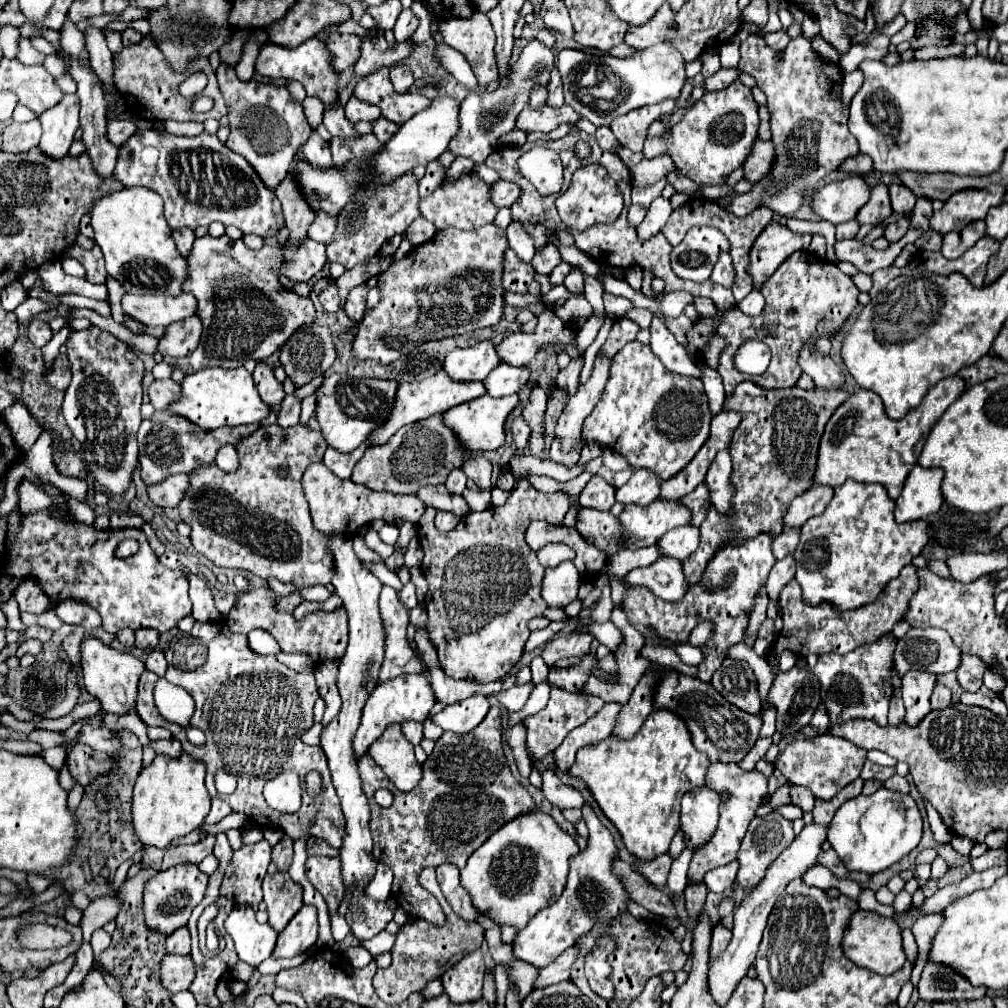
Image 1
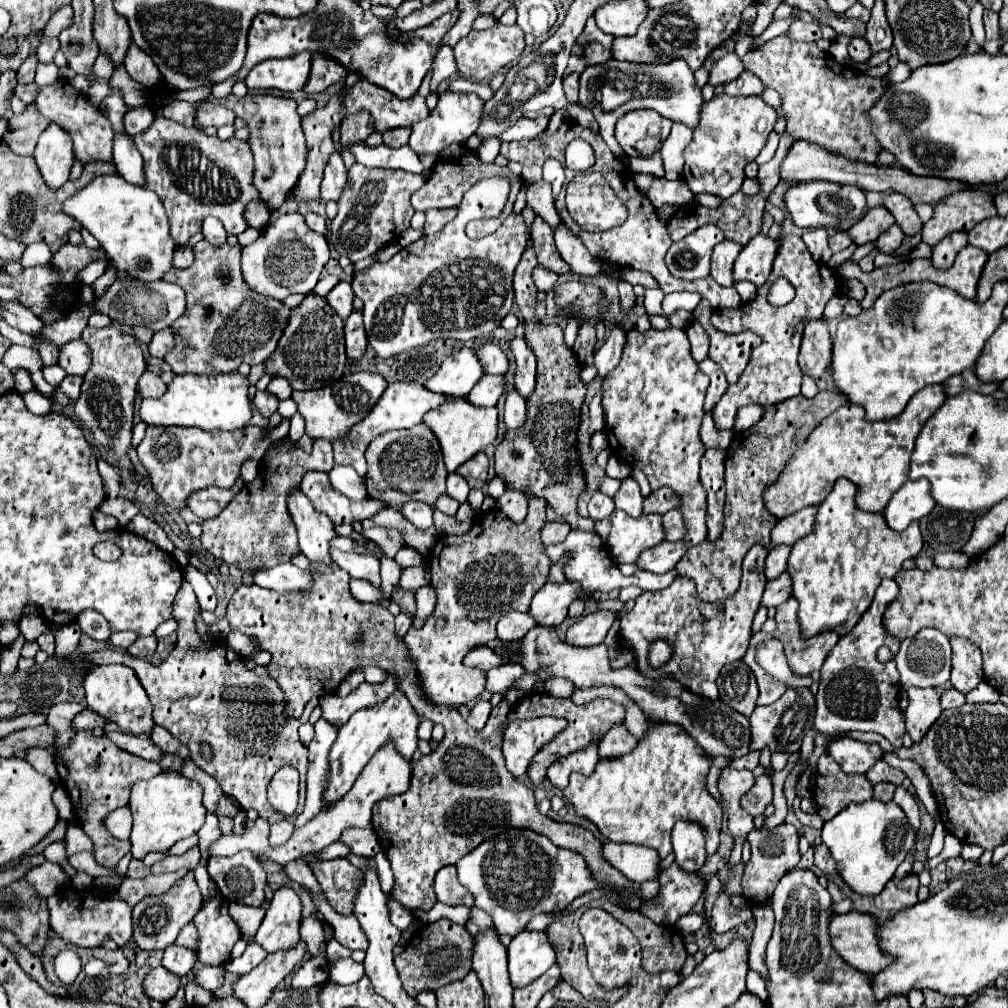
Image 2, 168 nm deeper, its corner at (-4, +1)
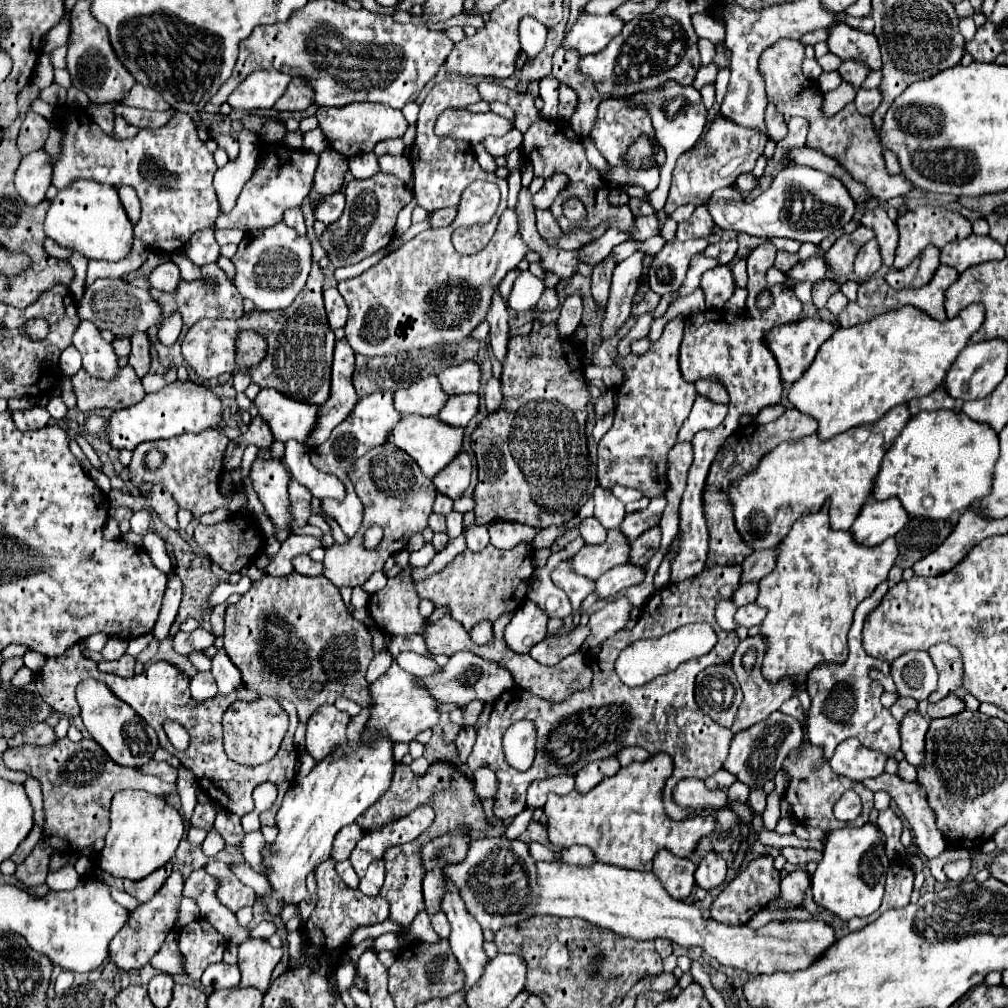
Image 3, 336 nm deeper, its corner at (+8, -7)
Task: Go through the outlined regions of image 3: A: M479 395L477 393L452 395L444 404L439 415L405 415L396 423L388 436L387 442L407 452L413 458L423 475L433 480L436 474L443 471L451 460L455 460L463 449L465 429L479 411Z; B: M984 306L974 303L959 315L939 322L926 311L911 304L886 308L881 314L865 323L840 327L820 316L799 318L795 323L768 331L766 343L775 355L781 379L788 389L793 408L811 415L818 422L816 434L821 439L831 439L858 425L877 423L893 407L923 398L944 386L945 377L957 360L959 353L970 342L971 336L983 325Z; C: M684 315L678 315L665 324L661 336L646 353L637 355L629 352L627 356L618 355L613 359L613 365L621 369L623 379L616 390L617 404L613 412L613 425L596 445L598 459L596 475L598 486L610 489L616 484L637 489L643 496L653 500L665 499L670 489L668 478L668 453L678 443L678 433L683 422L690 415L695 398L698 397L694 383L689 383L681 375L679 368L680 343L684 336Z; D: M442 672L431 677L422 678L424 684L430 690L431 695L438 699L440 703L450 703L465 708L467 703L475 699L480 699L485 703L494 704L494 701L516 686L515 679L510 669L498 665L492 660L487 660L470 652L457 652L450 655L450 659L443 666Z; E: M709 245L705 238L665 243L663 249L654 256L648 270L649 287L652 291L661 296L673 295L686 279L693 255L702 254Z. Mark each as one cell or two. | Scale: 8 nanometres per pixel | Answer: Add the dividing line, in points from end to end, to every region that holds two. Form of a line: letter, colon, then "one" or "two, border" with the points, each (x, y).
A: two, border (435, 417), (448, 425), (461, 426), (463, 428)
B: two, border (838, 326), (820, 345), (806, 371), (787, 387)
C: one
D: one
E: one

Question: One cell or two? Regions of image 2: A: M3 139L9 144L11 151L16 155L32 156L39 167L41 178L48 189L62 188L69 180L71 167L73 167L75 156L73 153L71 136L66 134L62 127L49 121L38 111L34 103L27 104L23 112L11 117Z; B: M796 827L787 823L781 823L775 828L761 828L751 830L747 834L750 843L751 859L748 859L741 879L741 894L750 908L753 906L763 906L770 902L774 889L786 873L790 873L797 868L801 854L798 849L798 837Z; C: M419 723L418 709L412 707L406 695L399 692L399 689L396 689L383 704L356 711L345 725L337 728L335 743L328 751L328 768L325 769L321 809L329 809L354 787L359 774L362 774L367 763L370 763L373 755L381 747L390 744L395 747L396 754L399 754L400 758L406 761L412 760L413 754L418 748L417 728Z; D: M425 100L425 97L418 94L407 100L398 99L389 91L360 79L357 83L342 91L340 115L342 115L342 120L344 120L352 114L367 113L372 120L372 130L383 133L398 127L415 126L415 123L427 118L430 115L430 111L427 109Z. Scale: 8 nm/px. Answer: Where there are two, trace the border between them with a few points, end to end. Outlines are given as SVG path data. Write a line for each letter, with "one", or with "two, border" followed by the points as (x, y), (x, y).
A: two, border (51, 122), (38, 137), (32, 155)
B: one
C: one
D: one

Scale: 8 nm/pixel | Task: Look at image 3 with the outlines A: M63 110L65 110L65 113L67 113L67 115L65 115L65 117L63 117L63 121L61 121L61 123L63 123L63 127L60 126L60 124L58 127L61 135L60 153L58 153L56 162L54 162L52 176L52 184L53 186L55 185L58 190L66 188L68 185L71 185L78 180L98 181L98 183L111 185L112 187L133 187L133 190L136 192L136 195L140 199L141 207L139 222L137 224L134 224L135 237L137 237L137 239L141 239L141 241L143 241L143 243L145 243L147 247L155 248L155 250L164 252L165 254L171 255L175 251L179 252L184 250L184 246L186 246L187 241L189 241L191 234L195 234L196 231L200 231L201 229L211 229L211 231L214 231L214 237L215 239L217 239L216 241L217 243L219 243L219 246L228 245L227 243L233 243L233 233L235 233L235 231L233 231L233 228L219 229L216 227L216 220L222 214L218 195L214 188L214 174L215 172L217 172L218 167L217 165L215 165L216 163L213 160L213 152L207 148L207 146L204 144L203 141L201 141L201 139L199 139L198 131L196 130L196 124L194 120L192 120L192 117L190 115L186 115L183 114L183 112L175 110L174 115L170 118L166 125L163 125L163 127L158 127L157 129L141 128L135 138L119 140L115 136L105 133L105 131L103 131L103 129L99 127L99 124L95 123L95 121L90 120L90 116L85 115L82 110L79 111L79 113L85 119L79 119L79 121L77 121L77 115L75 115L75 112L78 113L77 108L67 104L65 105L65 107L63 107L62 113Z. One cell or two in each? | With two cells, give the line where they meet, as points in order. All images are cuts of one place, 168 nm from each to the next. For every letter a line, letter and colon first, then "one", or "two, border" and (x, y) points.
A: one

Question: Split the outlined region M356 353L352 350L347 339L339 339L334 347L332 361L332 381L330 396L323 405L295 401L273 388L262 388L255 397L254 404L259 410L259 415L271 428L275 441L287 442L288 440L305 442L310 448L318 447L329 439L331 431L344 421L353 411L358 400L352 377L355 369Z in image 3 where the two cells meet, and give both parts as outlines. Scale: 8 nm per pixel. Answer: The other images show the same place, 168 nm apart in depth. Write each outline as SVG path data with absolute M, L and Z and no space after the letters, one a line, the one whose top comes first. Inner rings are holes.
M339 339L334 347L330 396L320 405L319 418L310 438L305 442L310 448L318 447L329 439L331 431L353 411L358 400L352 377L356 353L347 339Z
M262 388L254 402L275 441L303 443L310 438L319 418L320 405L295 401L273 388Z

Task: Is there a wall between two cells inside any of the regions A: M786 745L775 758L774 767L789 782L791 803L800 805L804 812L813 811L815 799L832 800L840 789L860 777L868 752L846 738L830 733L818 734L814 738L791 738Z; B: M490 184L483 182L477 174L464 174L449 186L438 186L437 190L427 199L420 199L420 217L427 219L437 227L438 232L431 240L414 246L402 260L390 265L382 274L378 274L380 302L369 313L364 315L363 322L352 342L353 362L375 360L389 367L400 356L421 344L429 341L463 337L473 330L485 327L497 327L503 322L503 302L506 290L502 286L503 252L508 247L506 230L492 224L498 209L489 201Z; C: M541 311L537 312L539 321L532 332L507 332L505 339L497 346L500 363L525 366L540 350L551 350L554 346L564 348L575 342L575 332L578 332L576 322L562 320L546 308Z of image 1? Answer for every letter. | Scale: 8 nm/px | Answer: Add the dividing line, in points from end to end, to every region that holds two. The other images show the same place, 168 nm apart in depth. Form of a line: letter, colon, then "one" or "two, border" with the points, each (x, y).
A: two, border (790, 785), (798, 784), (804, 786), (815, 798)
B: two, border (491, 223), (471, 230), (457, 227), (438, 230)
C: one

